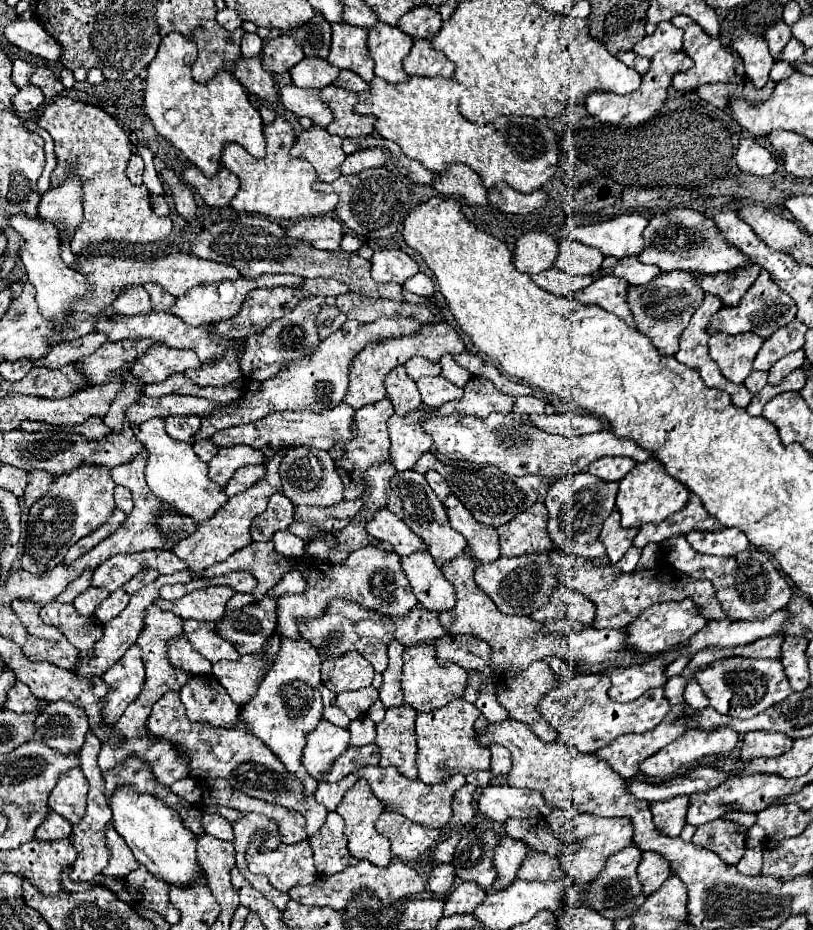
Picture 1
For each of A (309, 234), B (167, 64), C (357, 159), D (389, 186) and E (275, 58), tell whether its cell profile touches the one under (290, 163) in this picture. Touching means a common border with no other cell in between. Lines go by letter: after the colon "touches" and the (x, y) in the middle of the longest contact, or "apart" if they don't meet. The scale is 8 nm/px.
A: touches (313, 216)
B: touches (245, 148)
C: apart
D: touches (327, 193)
E: apart

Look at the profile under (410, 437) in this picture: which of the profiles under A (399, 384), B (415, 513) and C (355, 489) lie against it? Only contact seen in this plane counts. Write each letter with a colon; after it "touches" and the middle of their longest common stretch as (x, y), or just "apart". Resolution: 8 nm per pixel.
A: touches (409, 412)
B: touches (404, 471)
C: touches (389, 436)

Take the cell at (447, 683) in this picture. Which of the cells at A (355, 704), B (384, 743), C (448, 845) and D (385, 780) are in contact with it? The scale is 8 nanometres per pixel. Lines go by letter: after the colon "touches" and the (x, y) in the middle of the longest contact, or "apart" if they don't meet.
A: apart
B: touches (410, 706)
C: apart
D: apart

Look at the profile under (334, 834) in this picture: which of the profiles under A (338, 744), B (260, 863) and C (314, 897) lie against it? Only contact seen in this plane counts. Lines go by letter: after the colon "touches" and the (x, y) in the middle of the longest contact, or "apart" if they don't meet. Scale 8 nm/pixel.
A: apart
B: touches (313, 858)
C: touches (334, 873)

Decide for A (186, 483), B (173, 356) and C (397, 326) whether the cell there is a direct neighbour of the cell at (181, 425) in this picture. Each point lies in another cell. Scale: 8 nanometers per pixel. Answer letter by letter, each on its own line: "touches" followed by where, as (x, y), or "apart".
A: touches (170, 436)
B: apart
C: touches (198, 429)

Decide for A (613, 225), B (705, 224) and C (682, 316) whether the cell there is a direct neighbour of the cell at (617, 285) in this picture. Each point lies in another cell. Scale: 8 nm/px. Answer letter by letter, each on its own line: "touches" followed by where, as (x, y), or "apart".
A: apart
B: apart
C: touches (630, 307)

